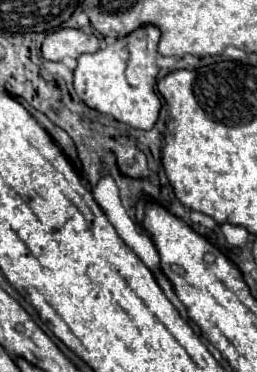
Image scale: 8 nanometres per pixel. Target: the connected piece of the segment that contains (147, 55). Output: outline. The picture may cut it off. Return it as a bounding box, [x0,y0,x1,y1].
[74,25,162,131]

